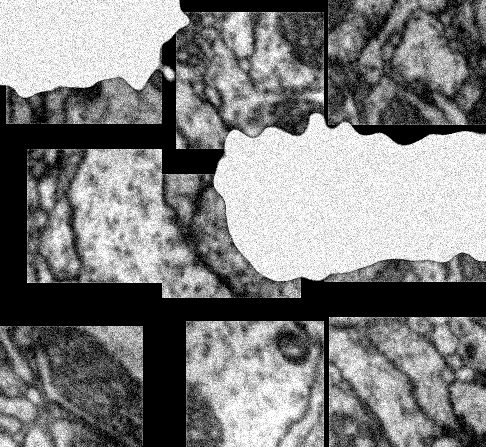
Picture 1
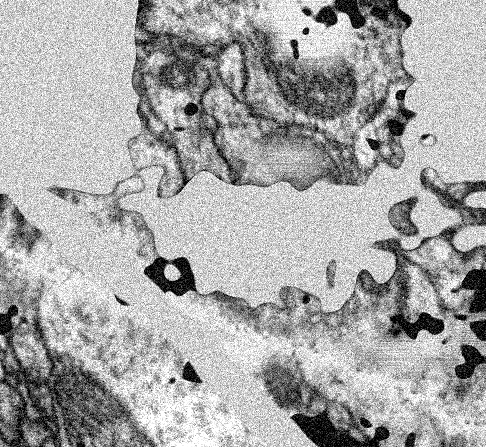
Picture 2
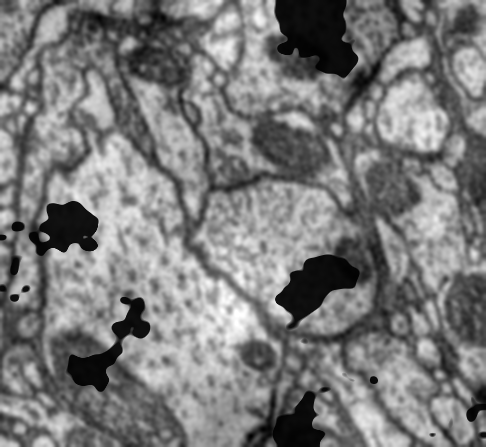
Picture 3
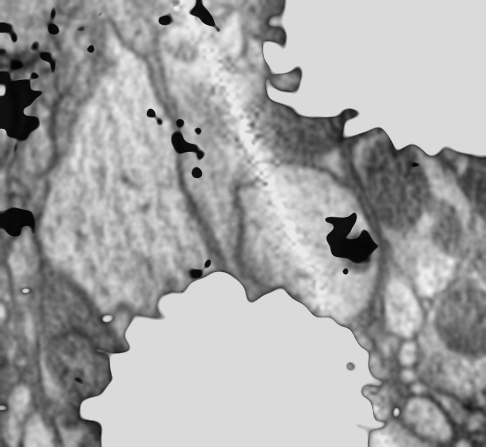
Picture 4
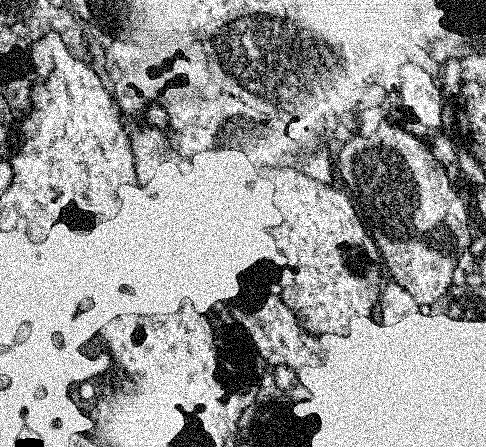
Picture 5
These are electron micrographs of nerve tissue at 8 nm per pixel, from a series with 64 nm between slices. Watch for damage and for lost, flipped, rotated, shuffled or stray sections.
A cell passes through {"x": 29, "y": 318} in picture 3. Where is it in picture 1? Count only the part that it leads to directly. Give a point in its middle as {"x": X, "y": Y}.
{"x": 21, "y": 334}

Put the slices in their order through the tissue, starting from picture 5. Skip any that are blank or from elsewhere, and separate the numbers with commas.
5, 4, 2, 1, 3

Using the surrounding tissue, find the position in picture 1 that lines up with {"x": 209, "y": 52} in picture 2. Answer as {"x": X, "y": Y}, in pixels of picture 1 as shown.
{"x": 210, "y": 23}

